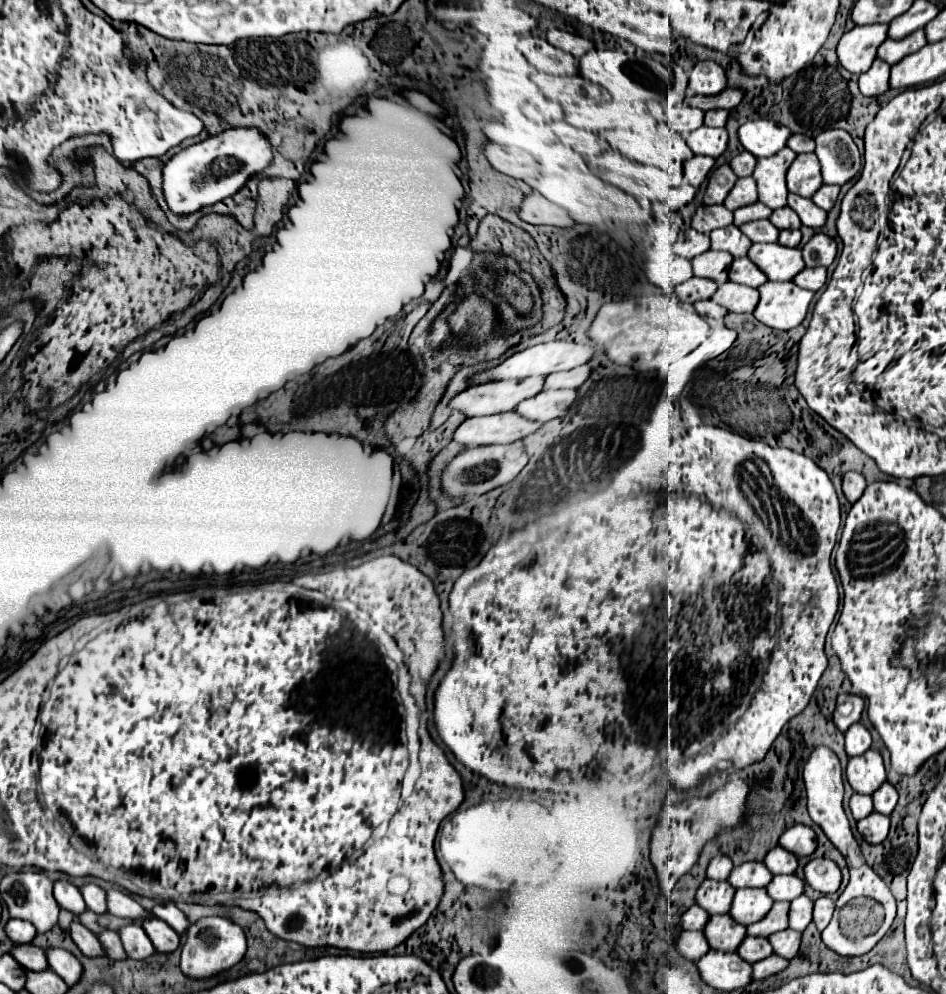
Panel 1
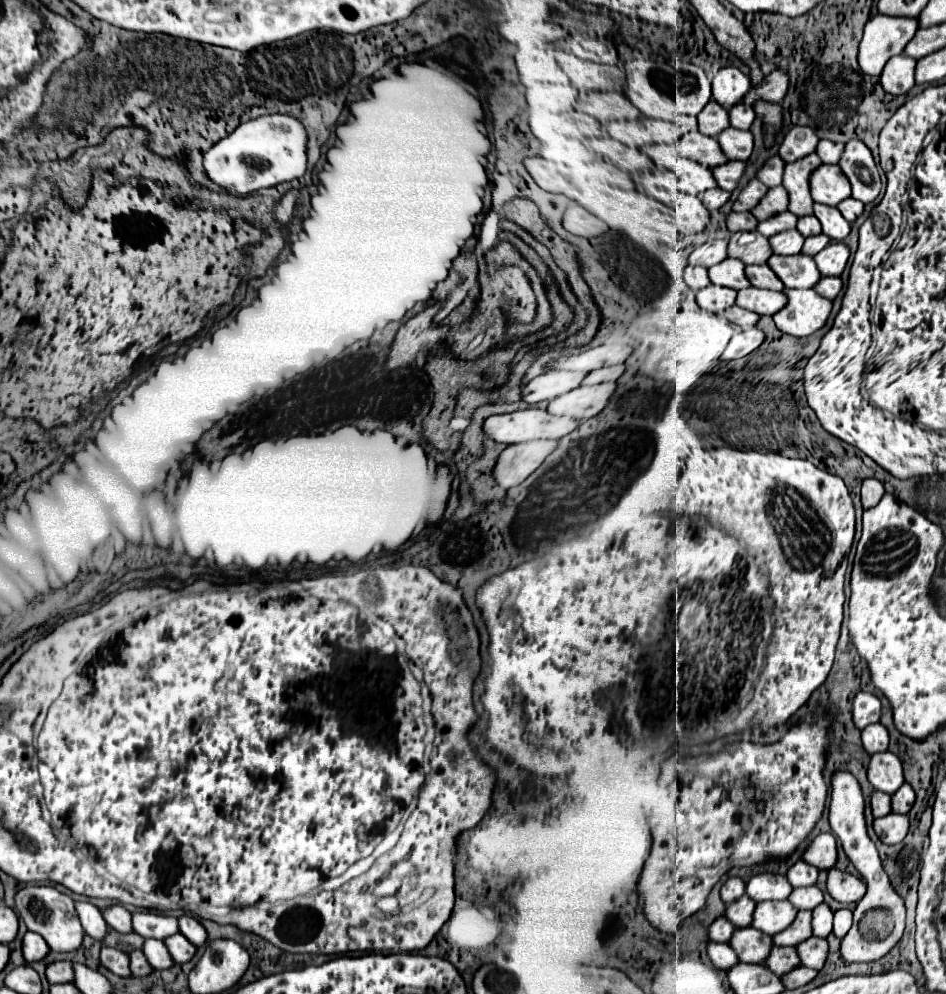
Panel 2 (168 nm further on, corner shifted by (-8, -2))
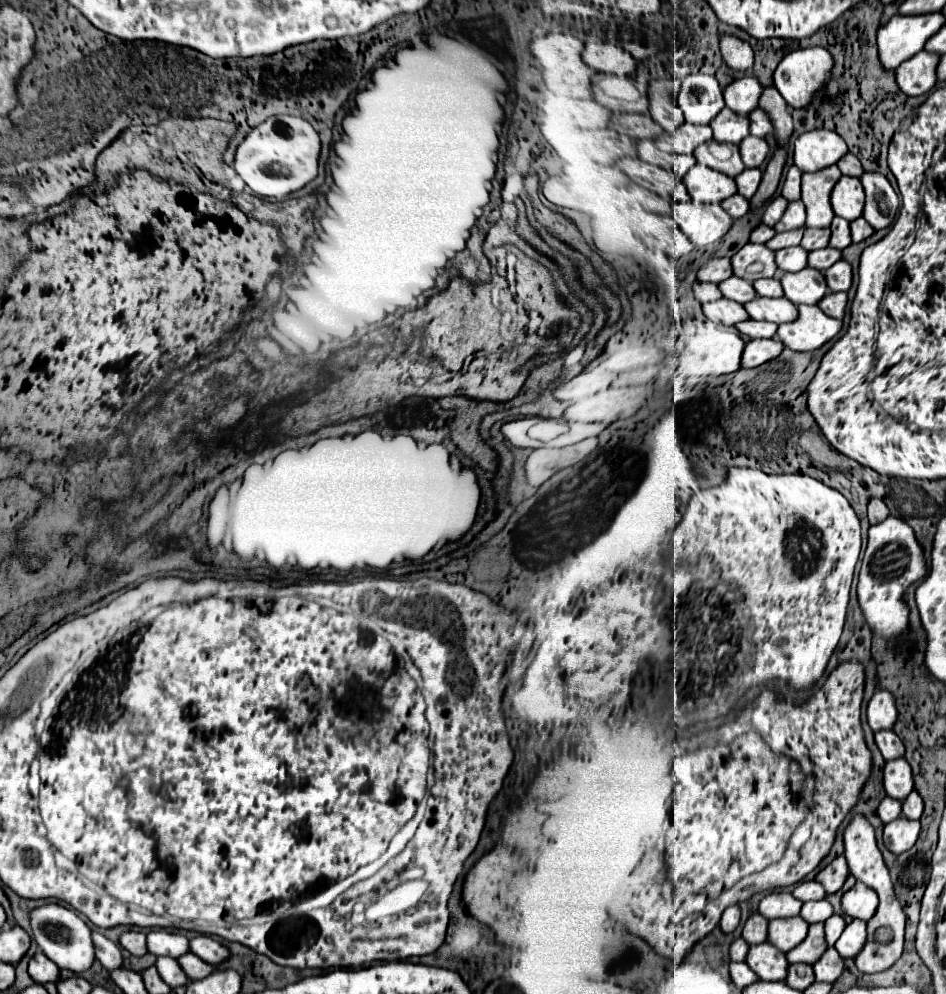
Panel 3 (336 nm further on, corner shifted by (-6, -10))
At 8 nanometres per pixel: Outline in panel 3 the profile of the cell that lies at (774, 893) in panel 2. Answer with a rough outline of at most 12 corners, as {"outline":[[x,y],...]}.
{"outline":[[770,892],[758,912],[768,920],[796,916],[802,902],[788,892]]}

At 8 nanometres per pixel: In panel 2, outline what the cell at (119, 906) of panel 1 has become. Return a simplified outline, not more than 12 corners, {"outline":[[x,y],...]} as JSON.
{"outline":[[138,910],[134,932],[166,940],[178,934],[178,918]]}

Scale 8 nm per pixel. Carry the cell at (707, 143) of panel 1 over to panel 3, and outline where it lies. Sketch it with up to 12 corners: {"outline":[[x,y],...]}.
{"outline":[[746,136],[740,144],[744,166],[758,168],[768,156],[768,142]]}

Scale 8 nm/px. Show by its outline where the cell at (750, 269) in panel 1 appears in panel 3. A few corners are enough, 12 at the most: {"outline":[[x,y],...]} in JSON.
{"outline":[[776,278],[752,282],[760,296],[780,298],[782,286]]}

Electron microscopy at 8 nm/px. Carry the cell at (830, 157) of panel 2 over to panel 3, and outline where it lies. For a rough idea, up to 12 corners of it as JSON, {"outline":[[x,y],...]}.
{"outline":[[854,154],[842,156],[836,166],[846,176],[860,176],[862,166]]}

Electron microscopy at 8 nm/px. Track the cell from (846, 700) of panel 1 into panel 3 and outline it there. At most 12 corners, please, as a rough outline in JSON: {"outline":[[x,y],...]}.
{"outline":[[876,692],[866,716],[872,732],[892,728],[896,706],[892,694]]}

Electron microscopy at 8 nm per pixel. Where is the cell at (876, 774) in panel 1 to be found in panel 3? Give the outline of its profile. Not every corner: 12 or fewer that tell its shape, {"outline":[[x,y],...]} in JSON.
{"outline":[[904,758],[884,764],[884,790],[904,800],[912,792],[912,772]]}

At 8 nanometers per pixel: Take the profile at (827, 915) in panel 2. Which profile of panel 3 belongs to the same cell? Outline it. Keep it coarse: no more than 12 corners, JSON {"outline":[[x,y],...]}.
{"outline":[[838,914],[824,922],[826,944],[834,946],[846,922]]}

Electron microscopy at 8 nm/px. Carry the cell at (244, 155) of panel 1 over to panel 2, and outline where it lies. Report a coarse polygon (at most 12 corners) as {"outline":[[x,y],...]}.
{"outline":[[268,114],[204,154],[224,190],[244,196],[304,176],[308,132]]}

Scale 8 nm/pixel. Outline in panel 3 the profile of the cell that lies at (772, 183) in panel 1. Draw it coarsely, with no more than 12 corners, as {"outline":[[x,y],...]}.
{"outline":[[836,166],[802,174],[800,200],[806,228],[828,228],[828,194]]}

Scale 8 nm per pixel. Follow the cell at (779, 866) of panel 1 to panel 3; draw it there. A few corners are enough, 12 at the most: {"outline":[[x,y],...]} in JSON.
{"outline":[[816,880],[796,884],[794,898],[822,900],[826,890]]}

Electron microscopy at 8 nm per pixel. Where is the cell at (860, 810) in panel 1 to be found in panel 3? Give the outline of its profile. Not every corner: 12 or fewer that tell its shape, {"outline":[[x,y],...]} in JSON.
{"outline":[[900,800],[880,802],[878,816],[884,824],[900,816]]}

